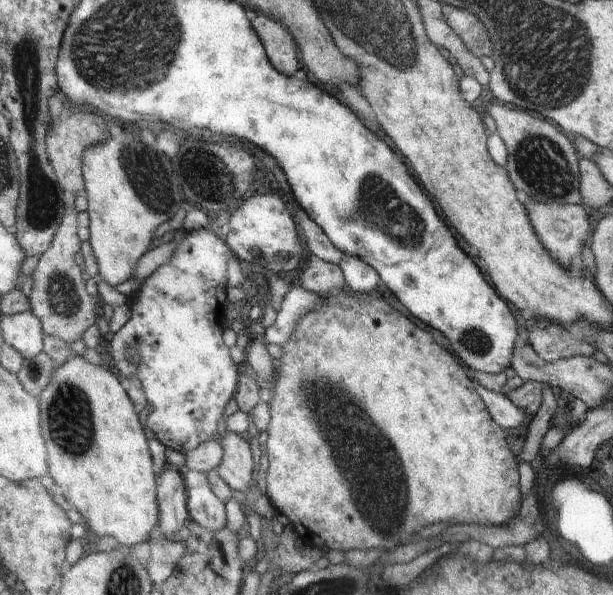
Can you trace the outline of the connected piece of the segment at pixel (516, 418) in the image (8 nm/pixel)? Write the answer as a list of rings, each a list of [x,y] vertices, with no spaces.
[[[473,380],[473,383],[476,391],[480,391],[480,395],[484,395],[484,403],[488,403],[488,407],[492,407],[492,418],[496,419],[496,423],[500,423],[500,427],[504,427],[506,430],[521,428],[530,425],[534,420],[534,416],[526,415],[506,395],[488,391],[476,380]]]

